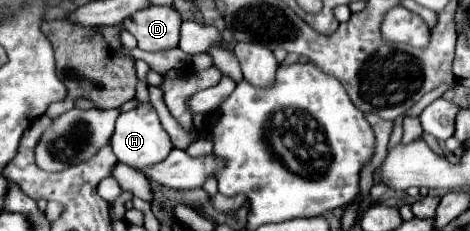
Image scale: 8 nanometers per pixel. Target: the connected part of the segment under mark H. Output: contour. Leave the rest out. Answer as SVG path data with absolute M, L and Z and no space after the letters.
M140 103L134 111L118 115L116 129L114 129L114 135L110 139L110 145L112 145L116 159L120 163L134 167L134 169L152 167L160 161L164 161L168 157L168 153L172 151L172 141L168 137L168 133L162 129L160 119L158 119L158 115L156 115L156 111L150 103Z

